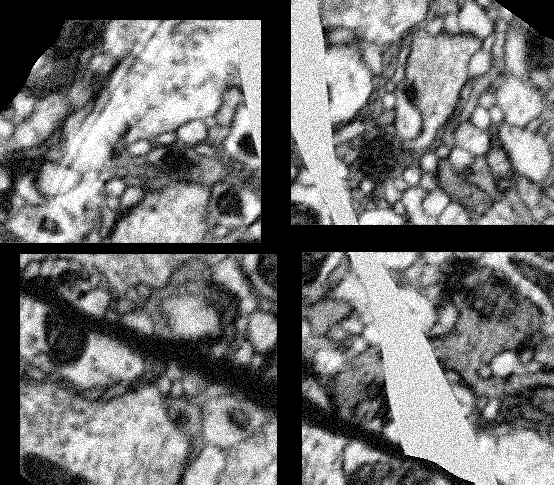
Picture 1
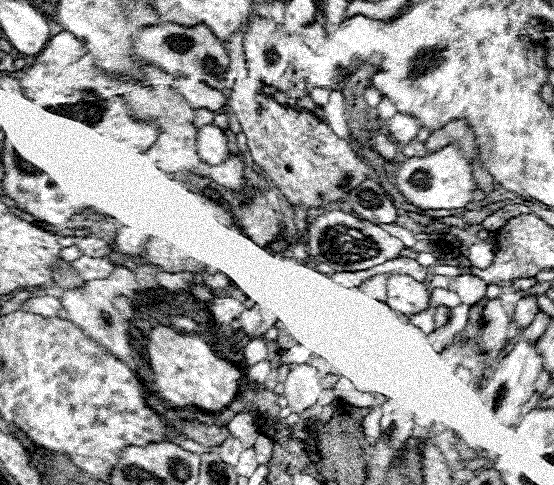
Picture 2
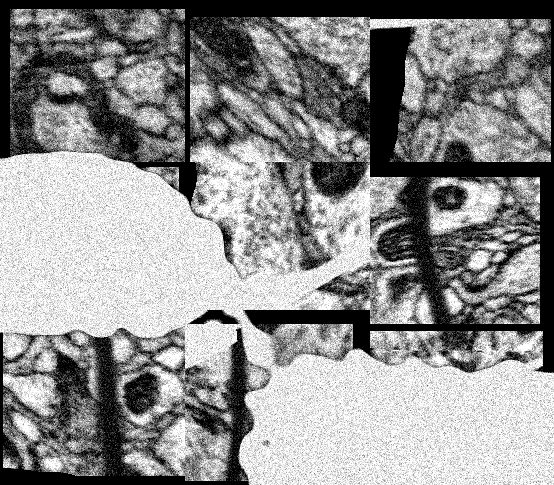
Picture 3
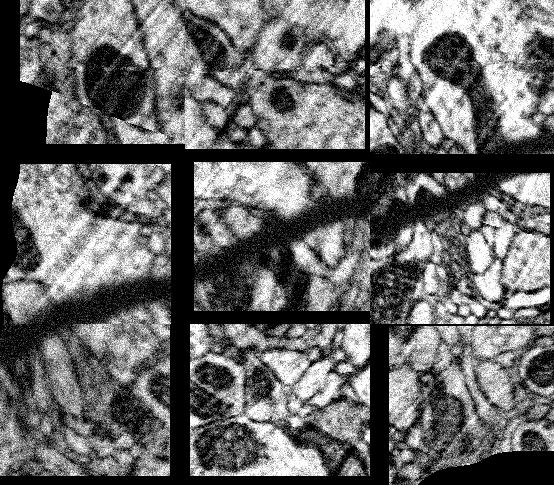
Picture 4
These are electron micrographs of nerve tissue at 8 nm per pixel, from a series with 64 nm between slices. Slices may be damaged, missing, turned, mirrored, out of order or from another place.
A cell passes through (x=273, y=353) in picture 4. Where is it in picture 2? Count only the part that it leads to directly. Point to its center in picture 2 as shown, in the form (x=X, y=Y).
(x=231, y=451)

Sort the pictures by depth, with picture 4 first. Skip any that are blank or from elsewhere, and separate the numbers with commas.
4, 3, 2, 1

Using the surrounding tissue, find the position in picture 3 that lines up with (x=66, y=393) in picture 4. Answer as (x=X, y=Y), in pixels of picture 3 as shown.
(x=284, y=77)

